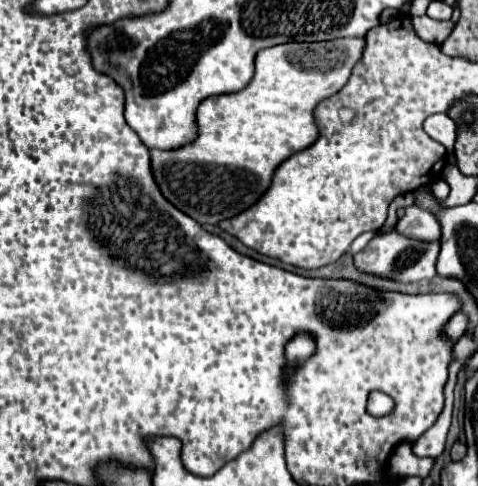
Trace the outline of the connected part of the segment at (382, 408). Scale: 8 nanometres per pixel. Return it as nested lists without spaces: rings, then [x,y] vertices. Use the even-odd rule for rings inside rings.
[[[373,391],[368,398],[368,412],[375,417],[388,416],[394,406],[393,399],[380,391]]]

